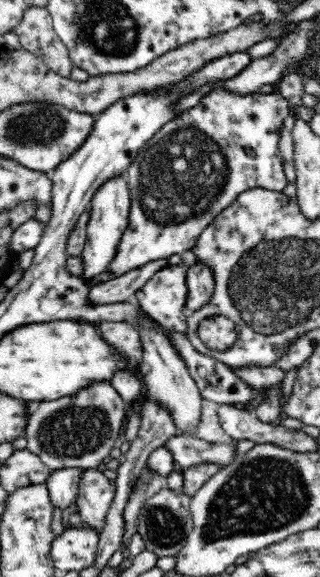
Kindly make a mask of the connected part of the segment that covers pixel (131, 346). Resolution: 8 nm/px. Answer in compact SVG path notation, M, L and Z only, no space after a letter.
M120 321L99 322L99 333L120 353L124 355L130 363L139 362L142 358L143 348L140 340L140 333L133 324Z

